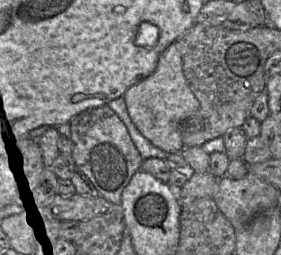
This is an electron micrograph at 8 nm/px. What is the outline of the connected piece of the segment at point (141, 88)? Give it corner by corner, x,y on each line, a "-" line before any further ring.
178,42
170,44
160,55
154,72
131,86
123,97
133,122
153,144
171,153
180,153
186,147
182,126
199,110
200,102
184,75

